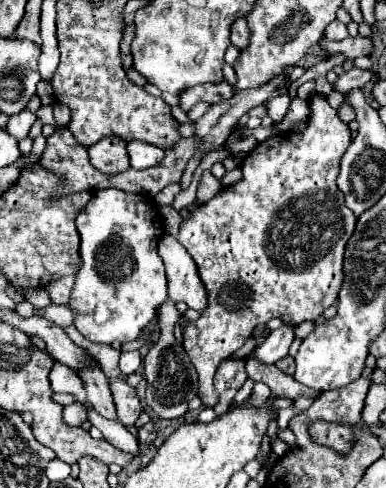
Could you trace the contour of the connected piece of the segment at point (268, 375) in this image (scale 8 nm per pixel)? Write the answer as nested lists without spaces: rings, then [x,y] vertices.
[[[246,361],[246,373],[252,381],[262,381],[272,389],[274,397],[286,397],[286,399],[298,399],[298,397],[310,397],[318,399],[320,393],[314,389],[306,389],[306,385],[298,383],[292,375],[286,375],[276,365],[262,365],[260,361]]]

